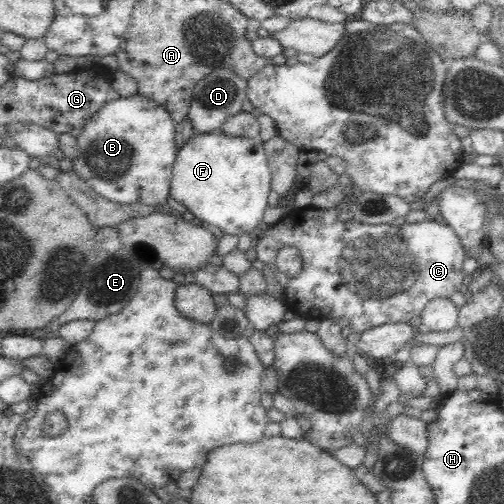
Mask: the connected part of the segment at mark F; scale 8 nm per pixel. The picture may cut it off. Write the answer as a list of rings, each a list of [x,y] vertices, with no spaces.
[[[212,131],[194,134],[177,150],[169,193],[176,202],[183,204],[194,215],[194,218],[201,220],[202,223],[216,226],[223,234],[238,237],[244,233],[256,235],[264,227],[262,219],[268,207],[271,176],[266,153],[262,147],[262,139],[259,137],[248,139],[248,137],[236,137],[220,131]]]

